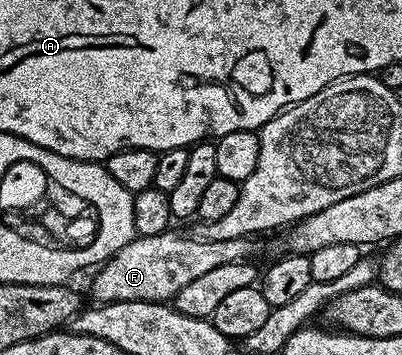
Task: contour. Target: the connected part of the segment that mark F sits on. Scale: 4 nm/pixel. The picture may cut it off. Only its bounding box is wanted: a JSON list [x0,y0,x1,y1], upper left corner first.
[90,229,255,303]

